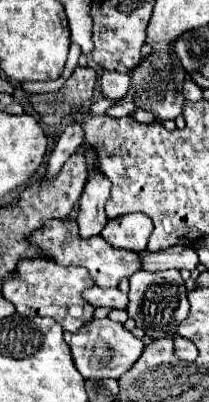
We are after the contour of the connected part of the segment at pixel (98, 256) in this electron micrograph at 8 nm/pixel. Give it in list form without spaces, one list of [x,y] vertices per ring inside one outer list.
[[[52,219],[48,221],[42,229],[30,235],[30,241],[42,247],[44,255],[54,259],[60,265],[80,265],[86,267],[96,281],[98,287],[118,287],[122,279],[128,279],[132,273],[142,269],[140,263],[140,253],[136,251],[126,251],[126,249],[116,249],[110,243],[106,243],[100,235],[92,239],[82,239],[78,235],[78,225],[76,221],[66,221],[66,219]]]

